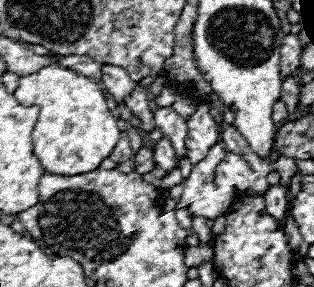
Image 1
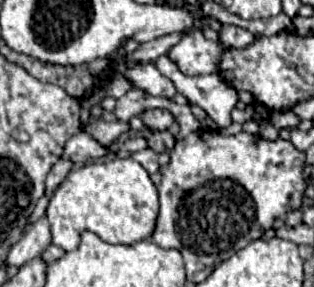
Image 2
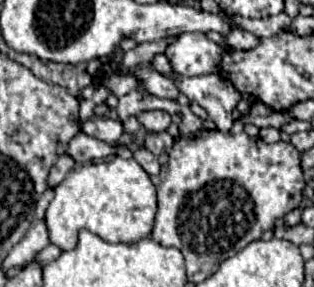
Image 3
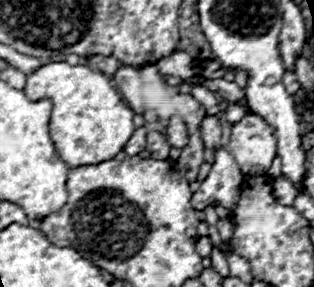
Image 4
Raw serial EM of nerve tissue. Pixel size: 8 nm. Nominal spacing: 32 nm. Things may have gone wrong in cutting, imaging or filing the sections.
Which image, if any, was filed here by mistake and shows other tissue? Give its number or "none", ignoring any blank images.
none

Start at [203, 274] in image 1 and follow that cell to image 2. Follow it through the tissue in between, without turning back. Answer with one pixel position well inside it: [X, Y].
[282, 119]

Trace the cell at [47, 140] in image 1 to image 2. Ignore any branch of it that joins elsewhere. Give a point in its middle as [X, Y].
[117, 199]

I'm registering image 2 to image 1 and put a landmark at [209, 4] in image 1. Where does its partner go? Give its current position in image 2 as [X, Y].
[22, 42]

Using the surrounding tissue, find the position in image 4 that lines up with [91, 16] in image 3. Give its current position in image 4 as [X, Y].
[253, 37]

